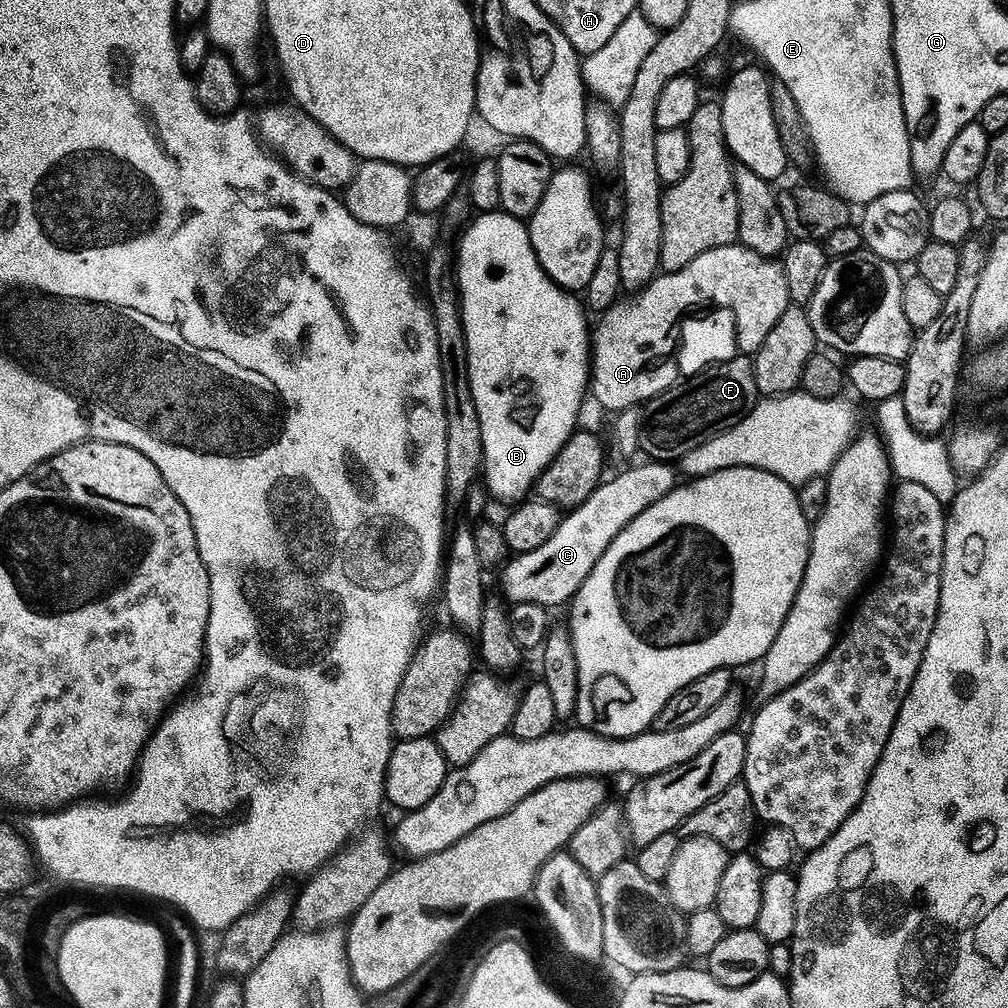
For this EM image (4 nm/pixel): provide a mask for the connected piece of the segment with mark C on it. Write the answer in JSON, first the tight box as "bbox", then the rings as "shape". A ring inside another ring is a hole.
{"bbox":[499,463,678,610],"shape":[[[644,463],[648,464],[628,468],[618,473],[613,480],[601,482],[590,498],[586,498],[586,502],[571,509],[561,519],[558,530],[554,530],[554,534],[550,534],[550,538],[546,538],[538,550],[515,553],[499,573],[503,599],[512,604],[538,602],[549,610],[555,609],[555,604],[567,605],[617,534],[635,516],[642,514],[642,510],[677,487],[678,472],[671,463]]]}

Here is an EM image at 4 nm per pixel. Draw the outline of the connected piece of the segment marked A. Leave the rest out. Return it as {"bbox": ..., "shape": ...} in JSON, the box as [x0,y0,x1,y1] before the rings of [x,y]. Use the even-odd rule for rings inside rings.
{"bbox":[590,242,790,414],"shape":[[[733,242],[726,246],[718,246],[717,248],[706,250],[702,254],[698,254],[698,258],[694,258],[689,264],[676,272],[661,271],[645,288],[641,288],[635,294],[629,296],[632,296],[629,300],[624,300],[624,298],[617,299],[608,309],[599,313],[597,320],[600,321],[598,321],[597,324],[595,321],[594,327],[590,332],[590,396],[591,399],[593,396],[602,407],[609,408],[609,413],[612,414],[620,412],[623,408],[634,408],[643,405],[645,402],[651,400],[653,396],[659,396],[661,392],[665,392],[667,388],[677,383],[676,338],[672,332],[672,324],[676,322],[676,316],[680,316],[680,308],[684,308],[684,304],[692,304],[692,300],[720,300],[720,304],[732,304],[732,308],[736,308],[736,313],[734,315],[738,318],[738,342],[736,343],[736,347],[744,354],[754,354],[760,349],[762,342],[766,338],[766,334],[770,334],[770,330],[774,330],[774,322],[778,322],[778,318],[782,318],[784,311],[790,307],[783,263],[781,263],[779,259],[758,254],[739,242]]]}

